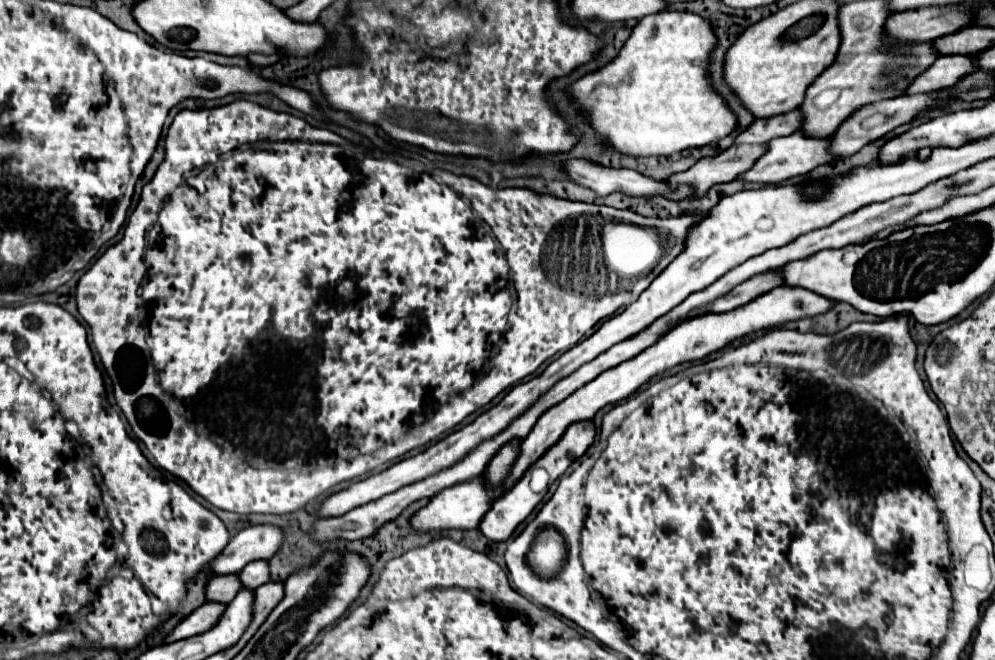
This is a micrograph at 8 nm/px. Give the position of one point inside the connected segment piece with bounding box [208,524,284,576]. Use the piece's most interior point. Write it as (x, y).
(257, 542)

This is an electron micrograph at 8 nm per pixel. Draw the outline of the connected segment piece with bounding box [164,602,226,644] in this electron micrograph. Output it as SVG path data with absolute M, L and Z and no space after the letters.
M206 602L202 604L200 608L196 608L190 616L186 616L166 638L164 642L176 642L176 640L182 640L182 638L190 638L192 634L200 634L200 632L206 632L208 626L212 626L220 614L224 612L224 606L226 604L218 604L218 602Z

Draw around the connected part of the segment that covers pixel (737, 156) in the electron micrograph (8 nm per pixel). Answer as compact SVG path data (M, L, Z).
M734 144L714 158L698 160L690 170L670 176L672 184L696 184L696 196L704 196L714 184L732 182L748 172L760 156L768 152L768 144Z

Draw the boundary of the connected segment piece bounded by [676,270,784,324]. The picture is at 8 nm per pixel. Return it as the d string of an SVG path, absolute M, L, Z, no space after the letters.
M768 270L764 274L756 274L748 280L744 280L742 284L738 284L736 288L732 288L728 294L718 296L712 304L694 308L692 312L688 312L684 318L680 318L676 324L688 320L688 318L696 318L696 316L704 316L704 314L722 314L722 312L730 312L736 310L752 300L756 300L762 294L768 294L772 288L784 286L784 276L782 270Z

